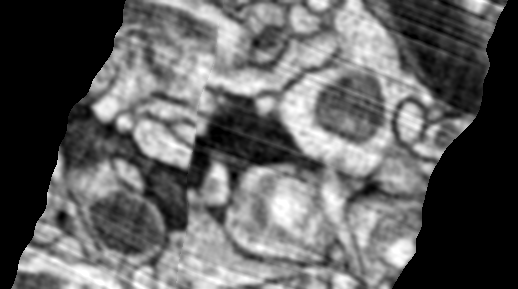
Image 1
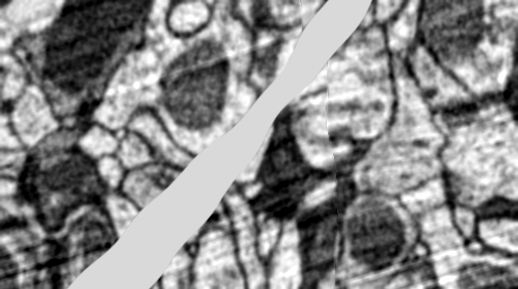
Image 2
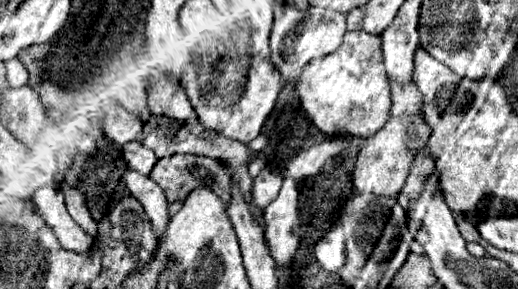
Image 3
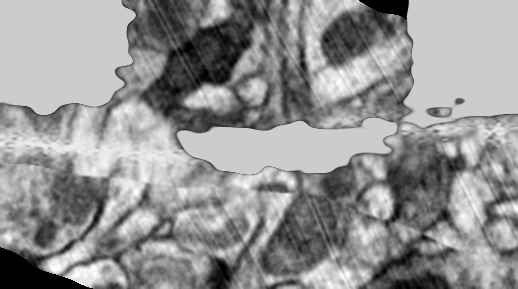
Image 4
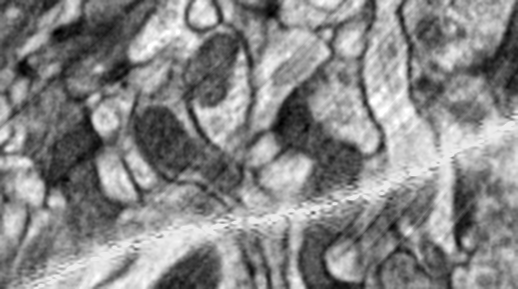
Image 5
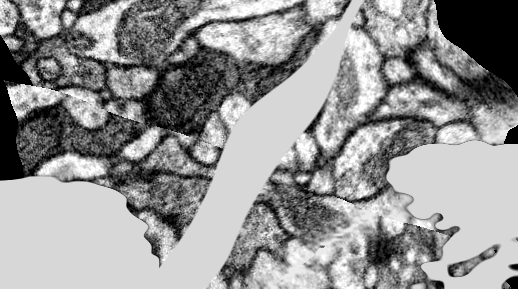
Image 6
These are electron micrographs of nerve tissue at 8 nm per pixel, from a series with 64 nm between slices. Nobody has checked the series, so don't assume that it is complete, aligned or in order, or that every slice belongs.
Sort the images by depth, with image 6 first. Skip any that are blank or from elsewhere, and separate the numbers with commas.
6, 5, 4, 3, 2, 1

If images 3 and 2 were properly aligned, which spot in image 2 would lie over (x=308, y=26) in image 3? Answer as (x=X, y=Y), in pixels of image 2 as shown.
(x=285, y=41)

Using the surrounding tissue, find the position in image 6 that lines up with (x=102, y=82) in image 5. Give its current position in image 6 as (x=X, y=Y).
(x=380, y=267)

